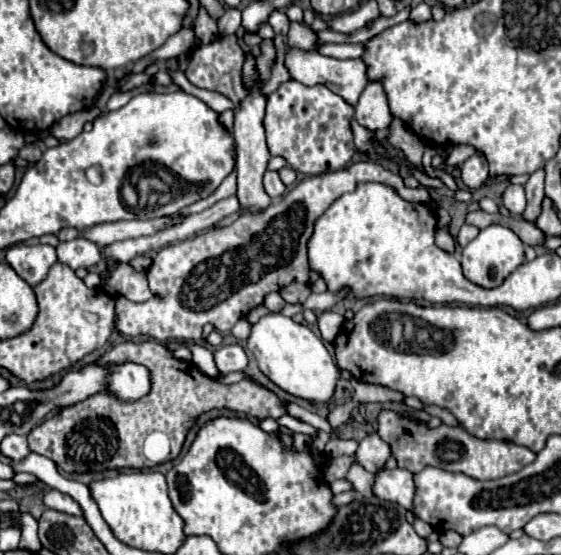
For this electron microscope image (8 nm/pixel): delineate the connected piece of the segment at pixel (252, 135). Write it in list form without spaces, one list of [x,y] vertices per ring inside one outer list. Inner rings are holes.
[[[248,55],[246,63],[244,63],[244,81],[246,81],[246,85],[252,87],[252,91],[240,103],[236,117],[234,117],[234,129],[232,129],[232,135],[236,139],[236,153],[238,153],[238,159],[236,159],[238,191],[236,191],[236,197],[240,201],[240,211],[244,211],[244,213],[260,213],[260,211],[268,209],[272,203],[272,199],[268,197],[268,193],[264,191],[264,185],[262,185],[262,175],[264,175],[264,171],[268,167],[268,159],[270,159],[270,151],[266,147],[266,137],[264,137],[264,127],[262,127],[266,97],[254,87],[254,77],[256,77],[254,59],[252,59],[252,55]]]

